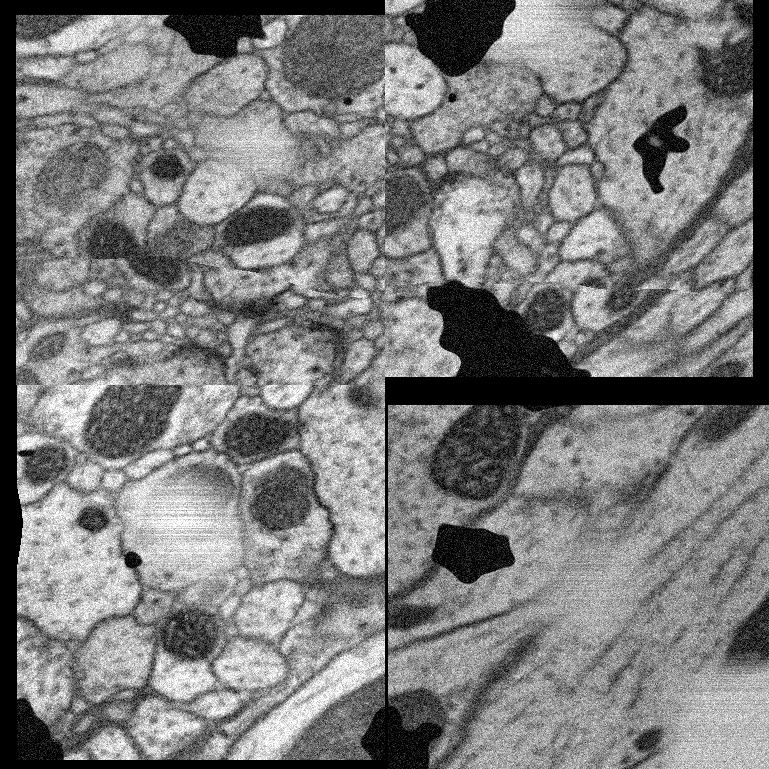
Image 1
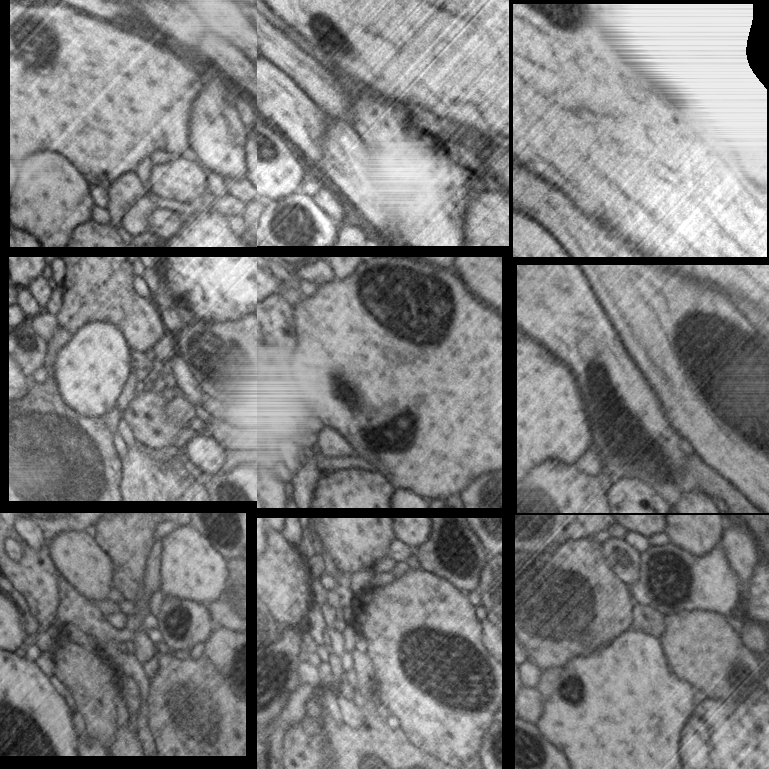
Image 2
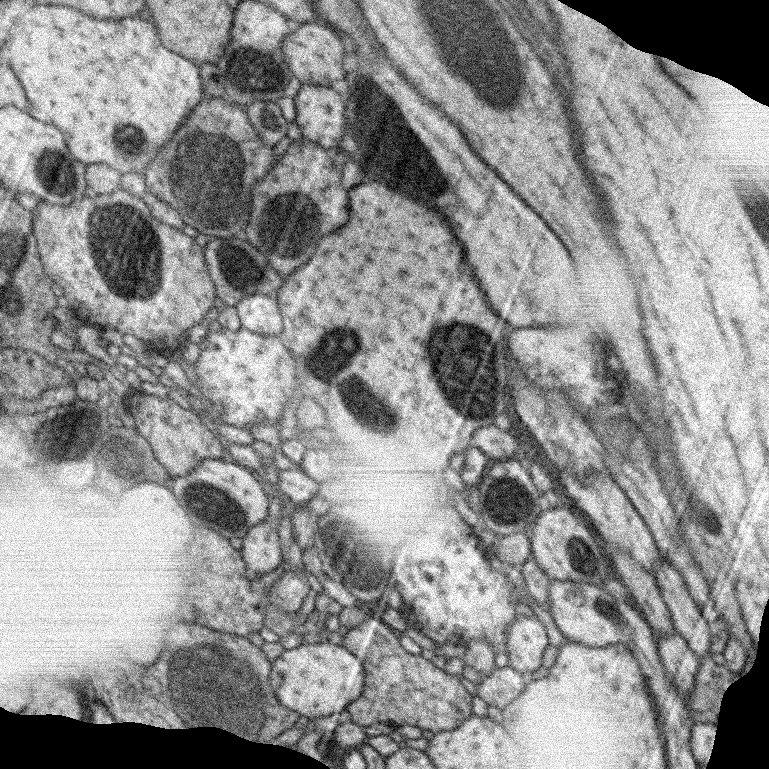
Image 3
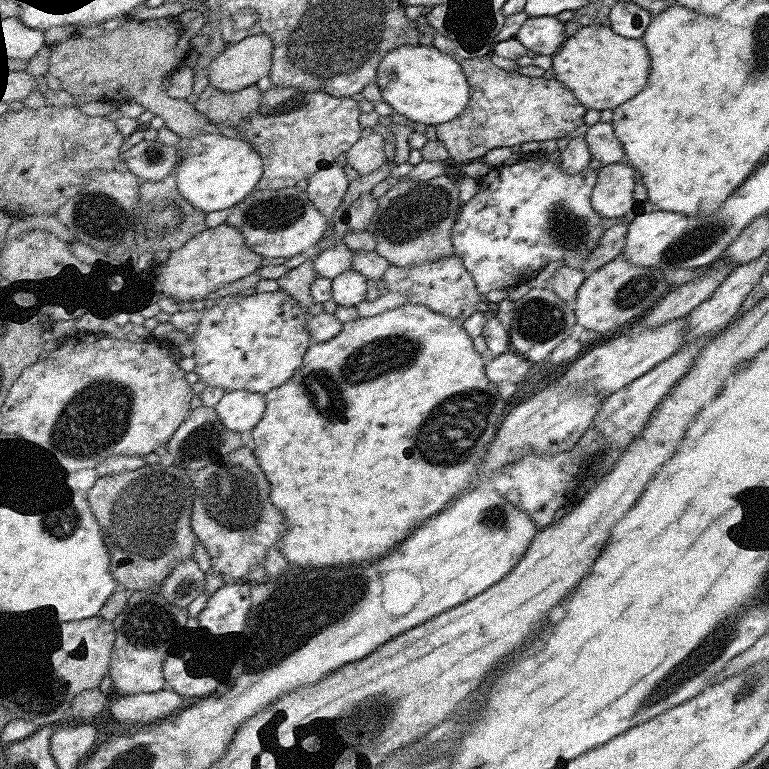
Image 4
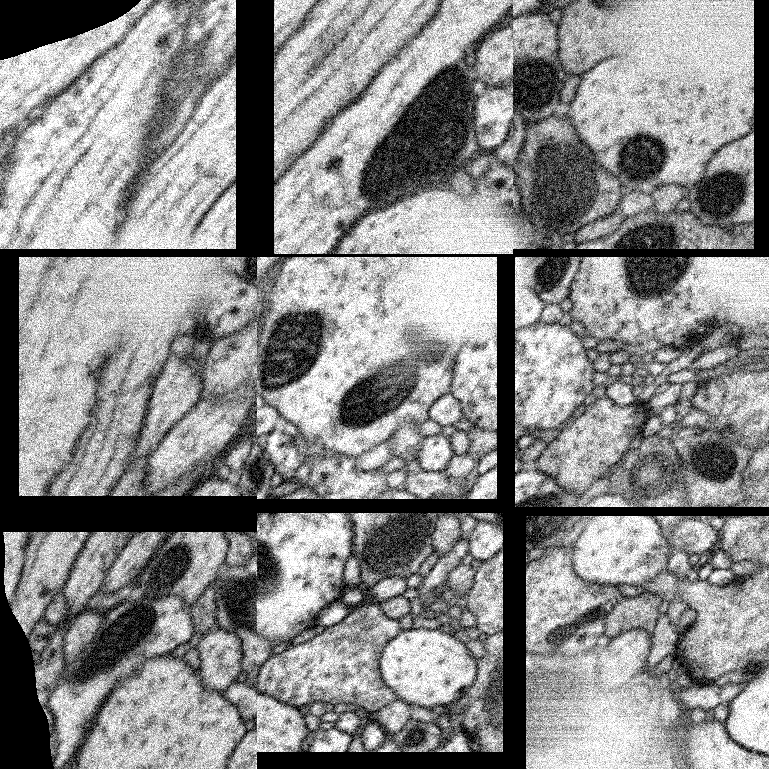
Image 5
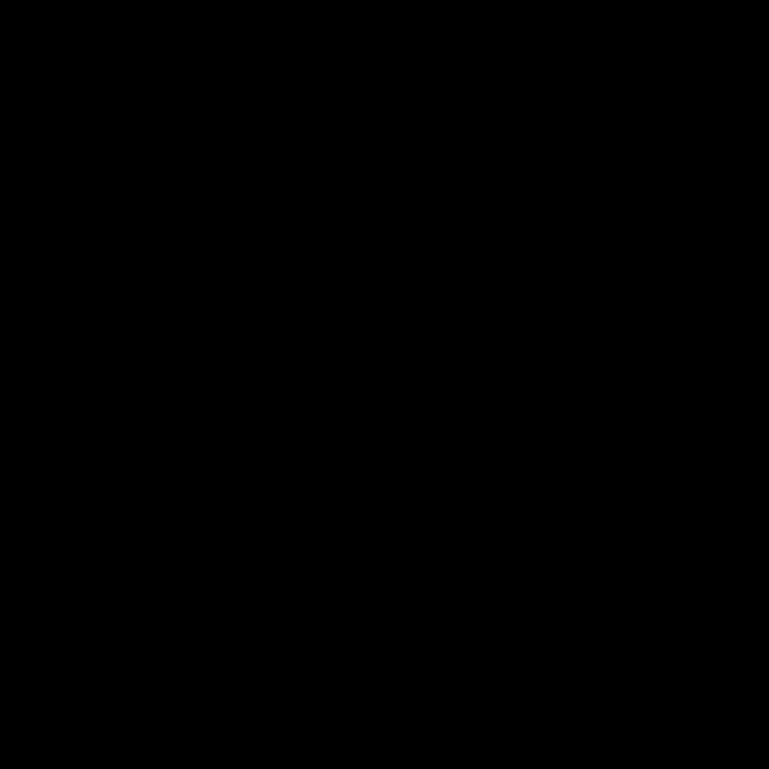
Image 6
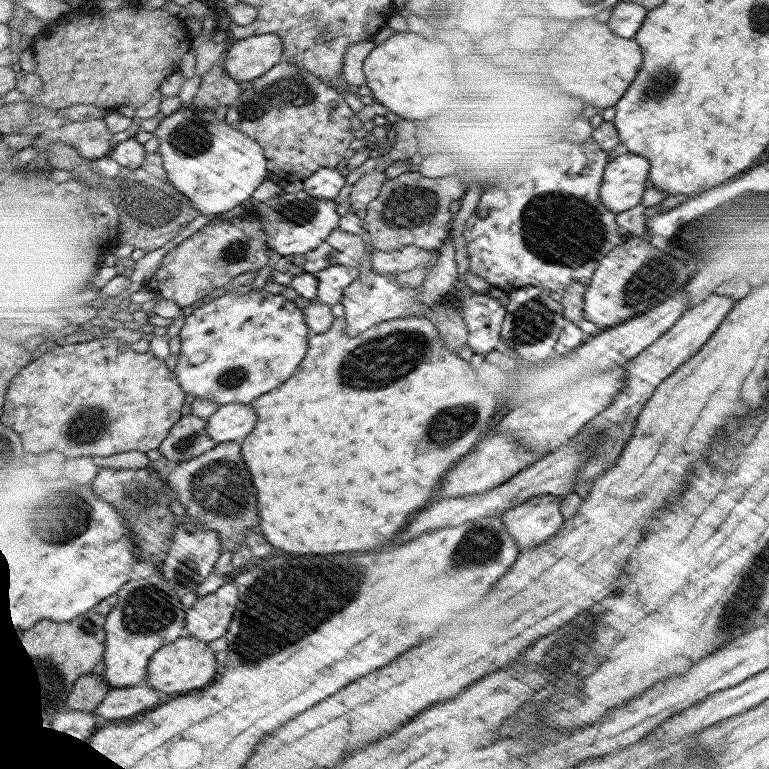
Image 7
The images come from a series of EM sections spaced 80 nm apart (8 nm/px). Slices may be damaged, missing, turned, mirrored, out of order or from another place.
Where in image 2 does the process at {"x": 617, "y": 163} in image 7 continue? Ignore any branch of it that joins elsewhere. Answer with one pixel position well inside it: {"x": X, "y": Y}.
{"x": 182, "y": 180}

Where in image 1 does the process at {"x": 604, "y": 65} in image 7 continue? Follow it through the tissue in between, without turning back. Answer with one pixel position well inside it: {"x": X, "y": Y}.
{"x": 577, "y": 59}

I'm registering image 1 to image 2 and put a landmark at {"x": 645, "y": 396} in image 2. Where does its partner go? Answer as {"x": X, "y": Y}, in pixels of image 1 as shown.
{"x": 379, "y": 630}

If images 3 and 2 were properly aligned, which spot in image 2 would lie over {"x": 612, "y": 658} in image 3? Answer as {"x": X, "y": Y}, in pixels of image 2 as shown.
{"x": 177, "y": 91}

